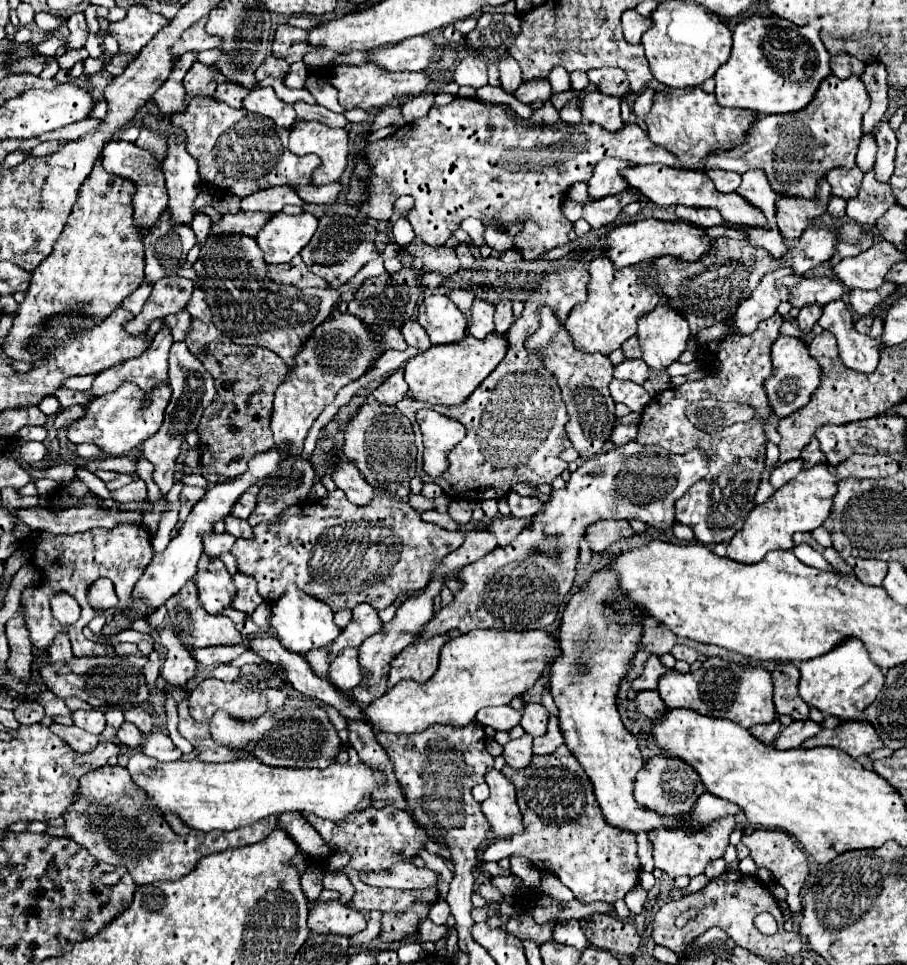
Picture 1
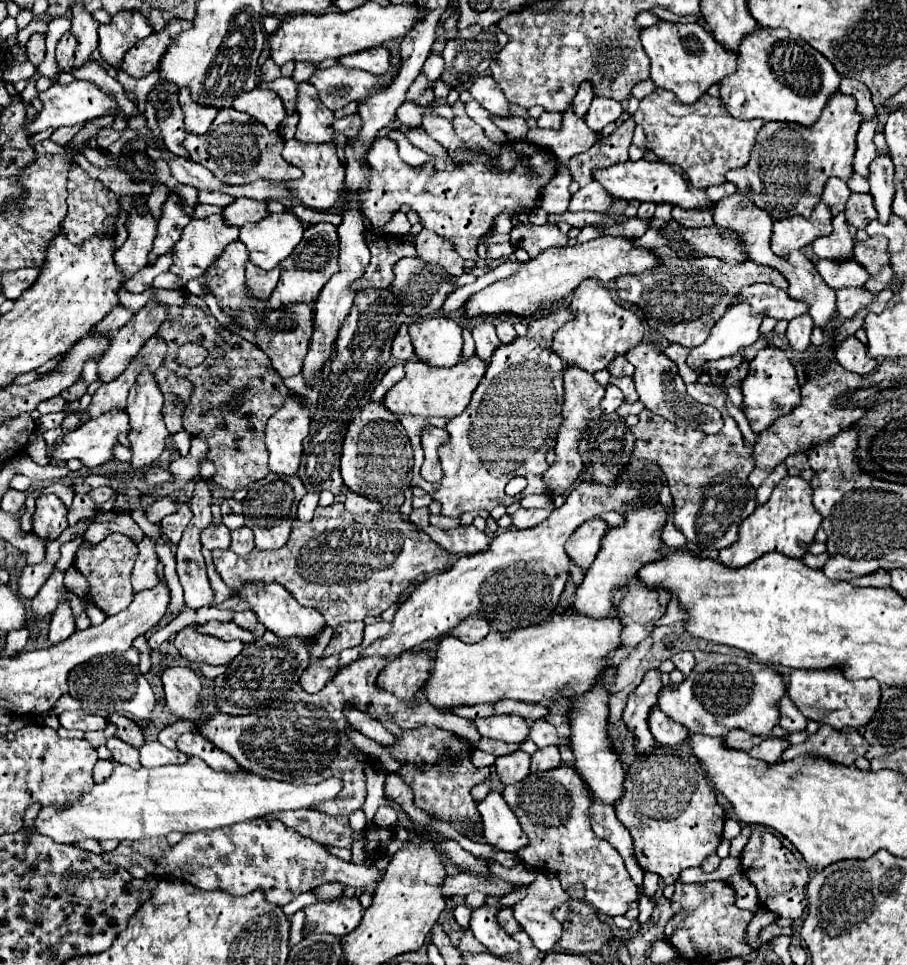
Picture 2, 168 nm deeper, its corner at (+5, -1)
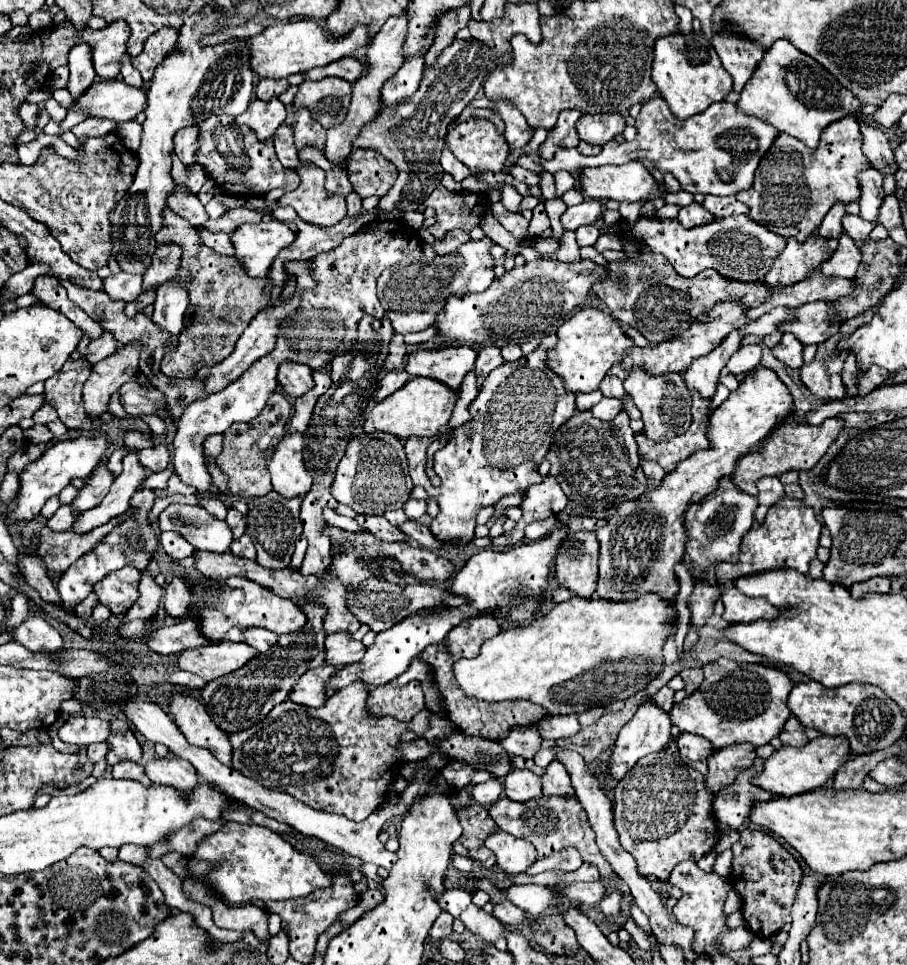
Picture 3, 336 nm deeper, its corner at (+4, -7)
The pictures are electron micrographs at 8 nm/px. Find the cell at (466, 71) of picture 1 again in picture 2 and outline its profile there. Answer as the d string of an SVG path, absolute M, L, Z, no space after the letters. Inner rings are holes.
M490 75L478 77L472 87L470 87L470 95L492 115L498 117L510 117L510 101L504 97L500 85L496 85L496 81Z

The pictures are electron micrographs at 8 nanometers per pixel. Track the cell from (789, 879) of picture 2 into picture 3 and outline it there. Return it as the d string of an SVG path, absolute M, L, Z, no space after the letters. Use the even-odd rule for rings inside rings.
M743 829L741 839L731 847L733 867L729 881L743 899L743 917L755 935L771 937L791 921L791 905L801 883L801 867L795 857L771 835L759 829Z

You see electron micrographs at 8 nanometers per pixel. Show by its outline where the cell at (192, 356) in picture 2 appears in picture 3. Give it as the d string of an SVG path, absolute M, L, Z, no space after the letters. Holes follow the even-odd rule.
M169 207L165 209L157 243L181 245L183 275L187 271L193 275L193 281L187 287L189 307L183 317L183 331L179 335L177 347L163 357L161 371L169 377L193 377L197 367L213 367L231 355L249 321L265 307L265 287L269 287L269 277L253 279L245 275L245 269L237 263L237 259L217 255L213 249L209 249L199 239L197 231Z

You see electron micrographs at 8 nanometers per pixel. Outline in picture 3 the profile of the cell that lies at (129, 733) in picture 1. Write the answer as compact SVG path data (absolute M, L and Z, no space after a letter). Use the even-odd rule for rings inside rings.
M127 759L121 761L121 763L115 763L111 775L113 775L115 779L137 779L137 781L141 781L143 785L149 785L149 783L151 783L149 777L147 777L145 771L143 771L143 765L133 763L133 761L127 761Z

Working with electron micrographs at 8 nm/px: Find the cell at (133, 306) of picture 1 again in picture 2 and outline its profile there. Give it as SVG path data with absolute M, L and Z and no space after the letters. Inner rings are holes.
M114 307L112 313L108 313L108 317L104 317L104 319L96 325L94 331L96 331L98 335L112 335L114 331L122 329L132 317L134 317L134 313L128 313L128 309Z

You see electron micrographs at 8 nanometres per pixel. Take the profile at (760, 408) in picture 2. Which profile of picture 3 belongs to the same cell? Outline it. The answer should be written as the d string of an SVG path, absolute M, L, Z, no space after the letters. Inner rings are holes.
M757 367L751 371L735 393L731 393L709 419L709 441L711 447L693 453L681 461L677 469L661 481L661 485L637 499L619 503L615 515L605 527L597 531L601 543L599 557L599 583L597 595L607 601L629 601L645 593L657 593L659 597L673 603L679 591L675 577L675 563L683 559L685 551L685 527L683 517L691 503L701 501L713 489L721 477L731 475L739 457L751 453L759 443L787 417L793 409L793 397L787 385L775 375L773 369Z

